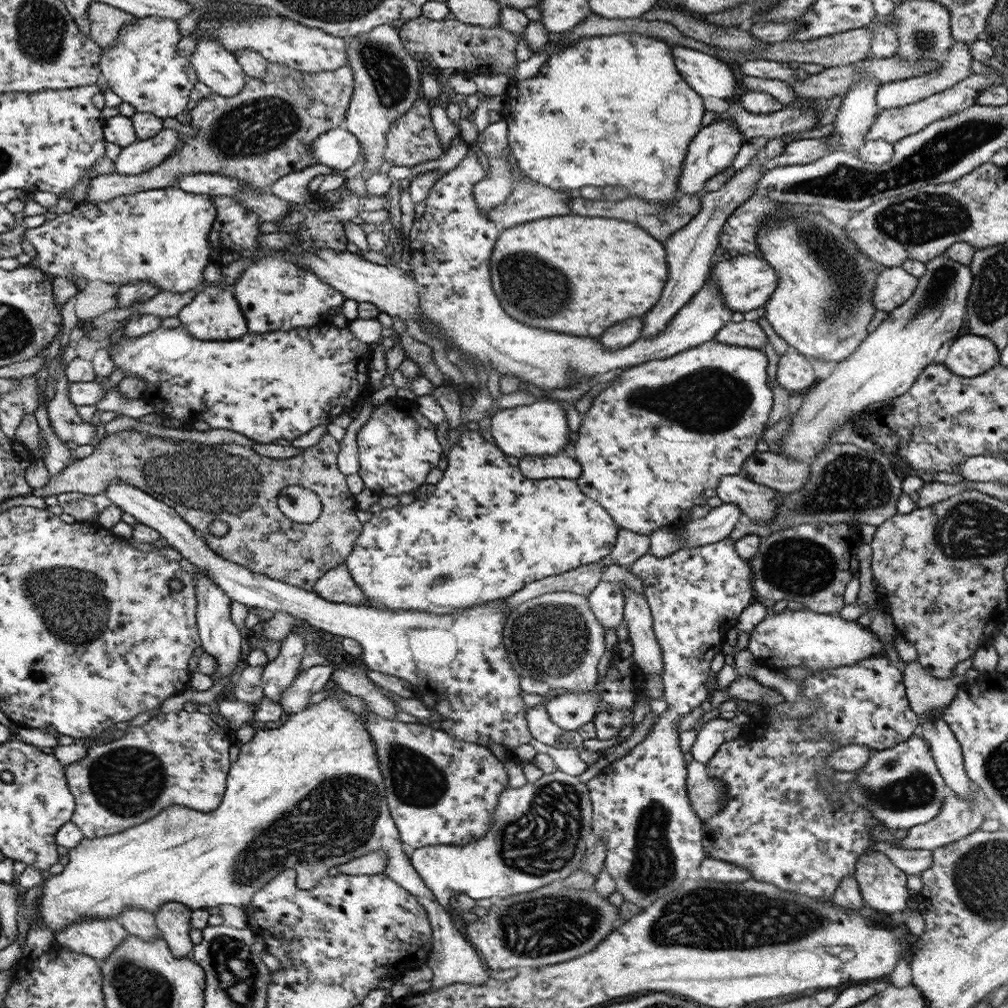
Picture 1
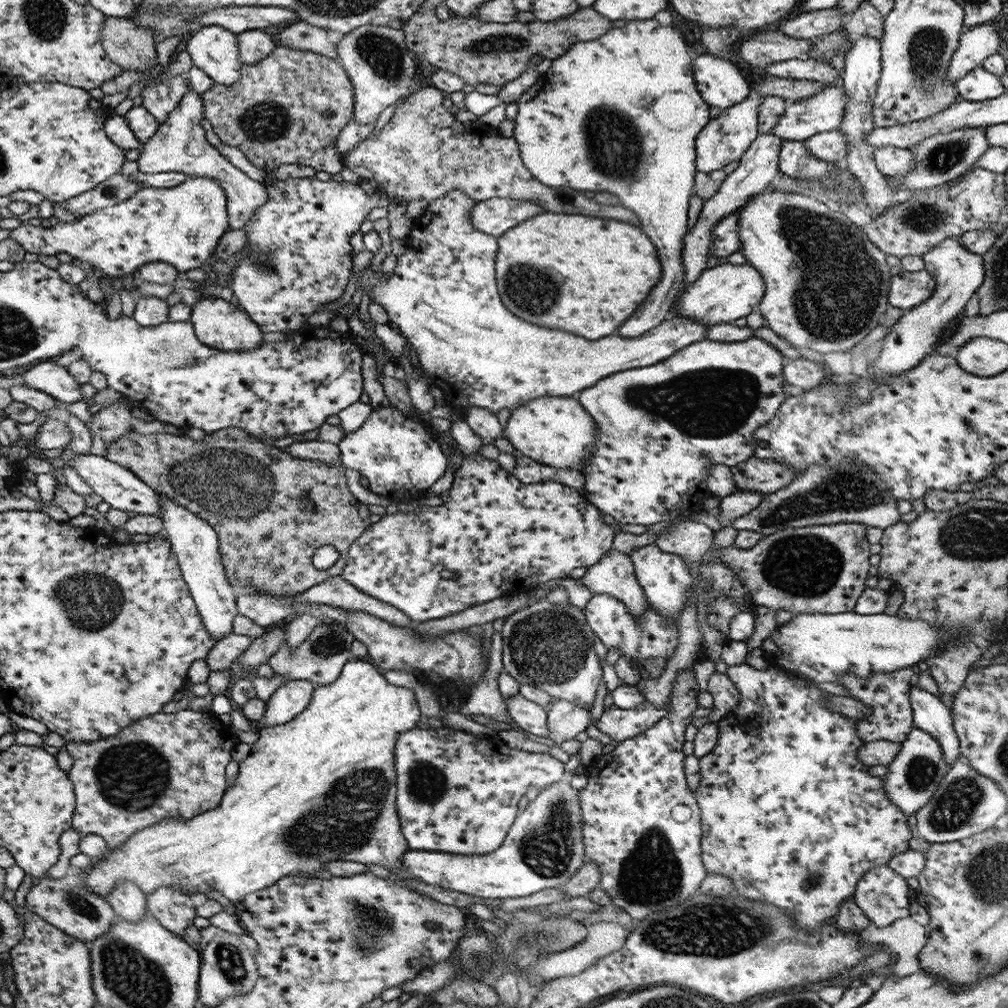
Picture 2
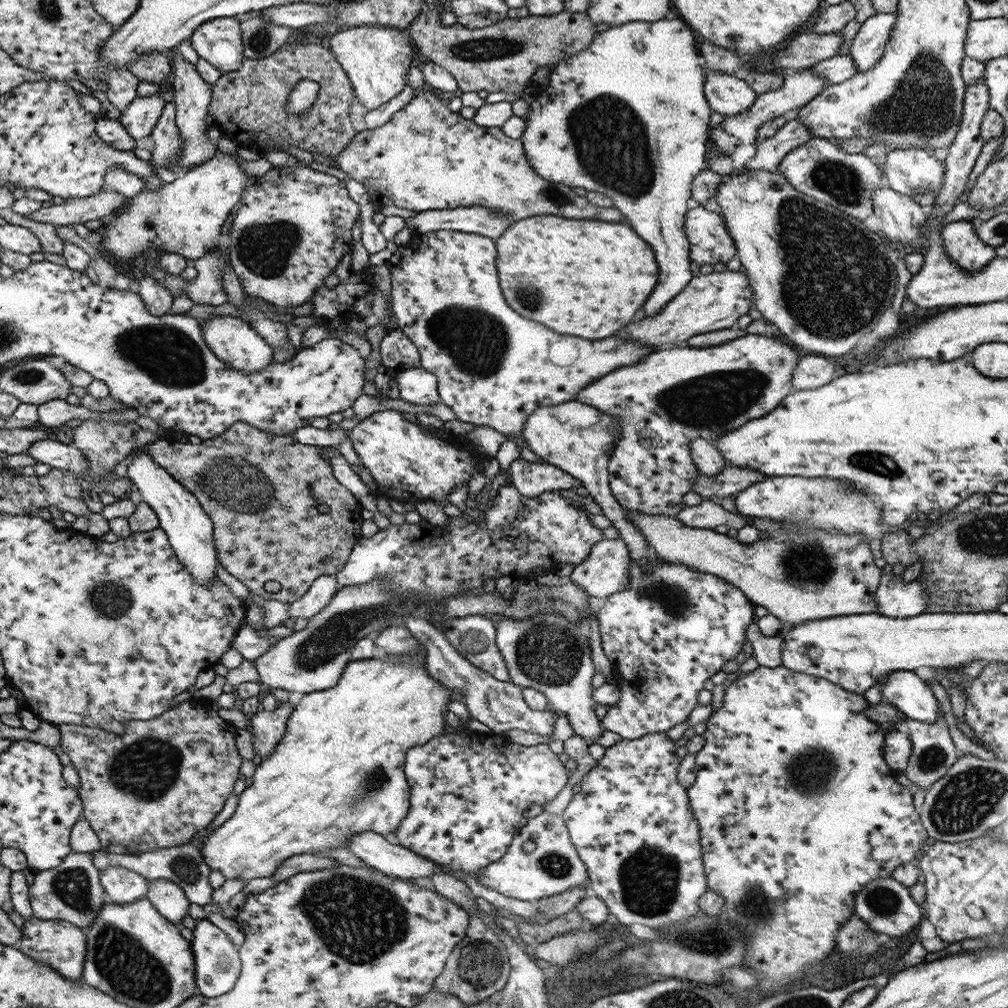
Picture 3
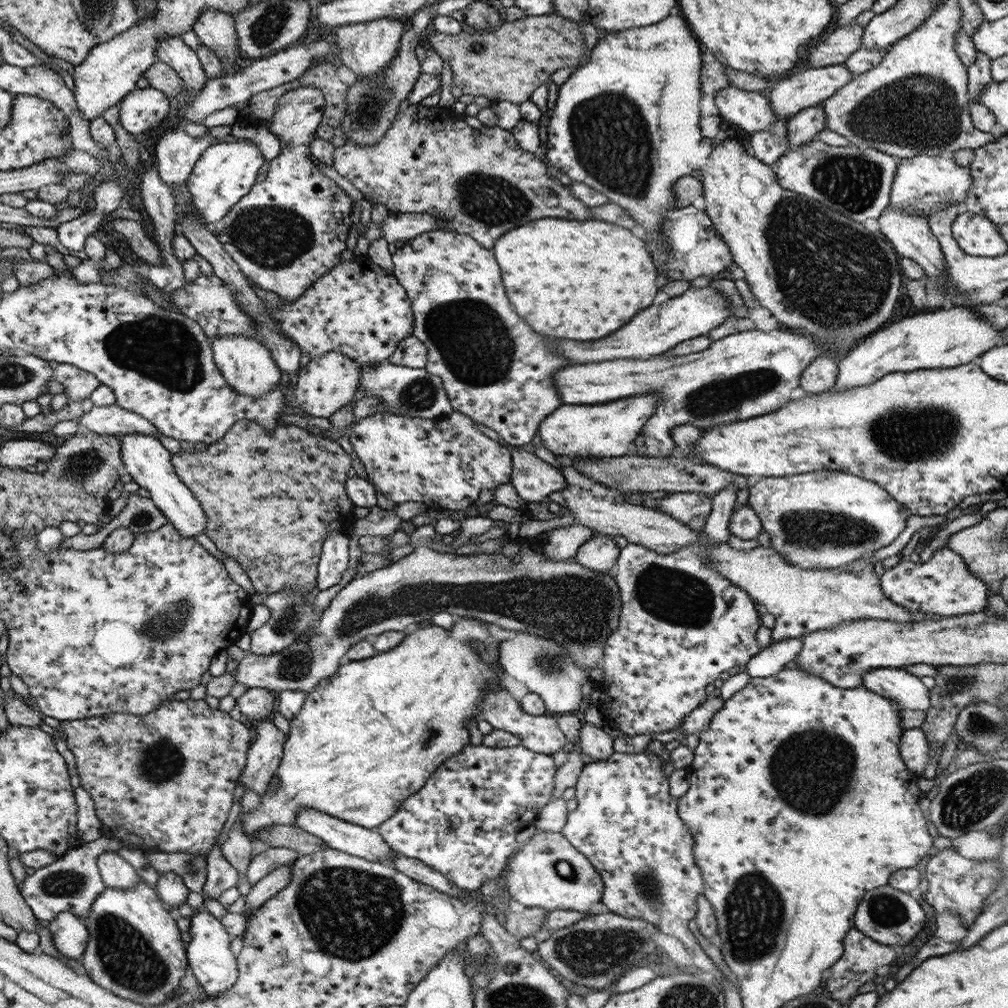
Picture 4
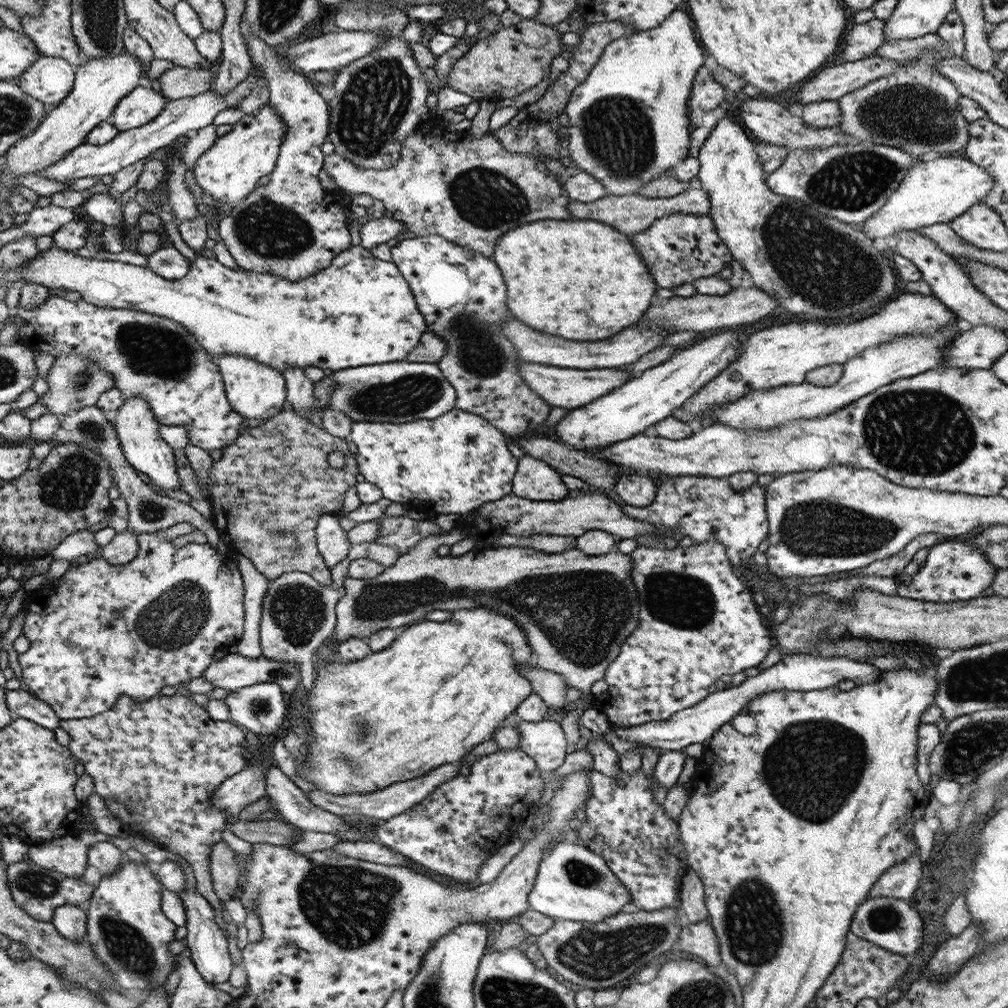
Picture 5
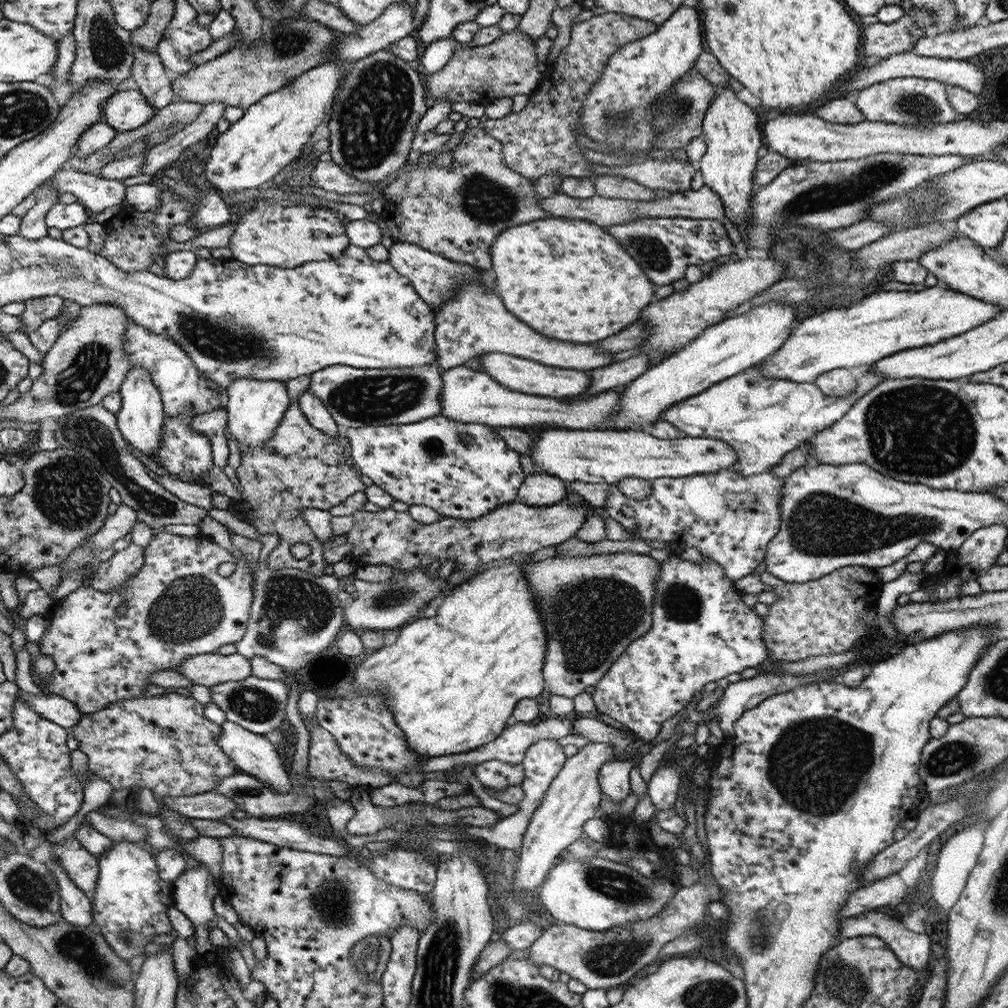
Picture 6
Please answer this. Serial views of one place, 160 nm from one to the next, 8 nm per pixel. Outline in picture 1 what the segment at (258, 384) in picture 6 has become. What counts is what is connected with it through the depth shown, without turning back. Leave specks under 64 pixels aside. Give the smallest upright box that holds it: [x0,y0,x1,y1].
[177,286,250,340]

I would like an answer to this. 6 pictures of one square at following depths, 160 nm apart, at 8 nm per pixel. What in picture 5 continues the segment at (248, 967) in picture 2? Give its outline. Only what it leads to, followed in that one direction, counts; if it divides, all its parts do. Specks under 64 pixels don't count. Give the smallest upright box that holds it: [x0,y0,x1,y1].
[179,888,232,984]

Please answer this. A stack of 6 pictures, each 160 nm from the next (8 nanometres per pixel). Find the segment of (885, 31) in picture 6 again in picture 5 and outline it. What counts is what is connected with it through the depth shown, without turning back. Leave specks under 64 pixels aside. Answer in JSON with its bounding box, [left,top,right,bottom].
[833,19,887,64]

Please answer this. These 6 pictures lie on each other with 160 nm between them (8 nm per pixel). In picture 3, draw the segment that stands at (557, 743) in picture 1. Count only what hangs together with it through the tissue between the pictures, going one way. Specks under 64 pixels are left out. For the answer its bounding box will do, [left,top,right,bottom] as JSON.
[401,616,556,736]

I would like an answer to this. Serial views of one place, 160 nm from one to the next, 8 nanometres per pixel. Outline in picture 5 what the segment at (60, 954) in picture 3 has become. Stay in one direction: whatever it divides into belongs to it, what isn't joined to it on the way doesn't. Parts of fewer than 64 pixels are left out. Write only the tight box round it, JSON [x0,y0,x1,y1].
[51,905,87,941]

